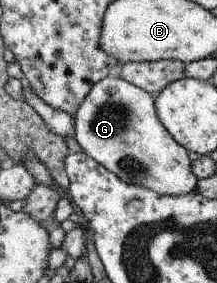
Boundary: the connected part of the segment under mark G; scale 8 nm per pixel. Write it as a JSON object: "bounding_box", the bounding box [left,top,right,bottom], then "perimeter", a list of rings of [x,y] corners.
{"bounding_box":[72,76,198,195],"perimeter":[[[106,76],[98,83],[94,83],[72,117],[73,138],[80,145],[80,149],[98,165],[108,169],[118,179],[122,179],[124,183],[152,189],[158,195],[184,195],[196,190],[195,183],[198,179],[192,173],[191,161],[188,159],[186,150],[170,137],[168,131],[158,121],[154,109],[154,97],[146,91],[120,79],[120,76]]]}

